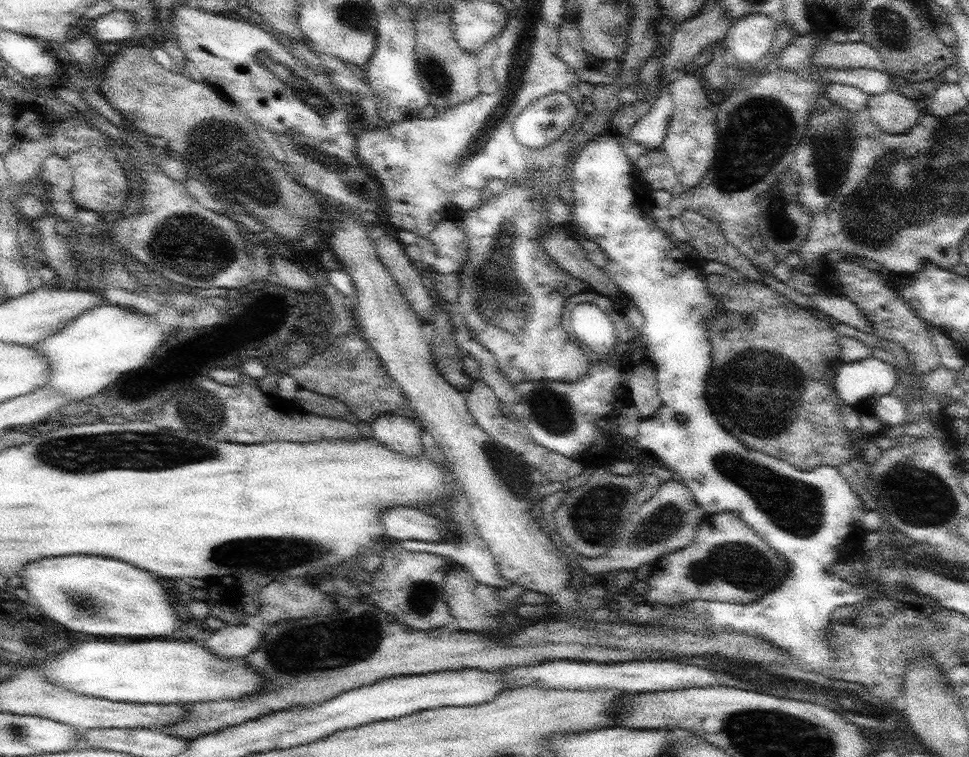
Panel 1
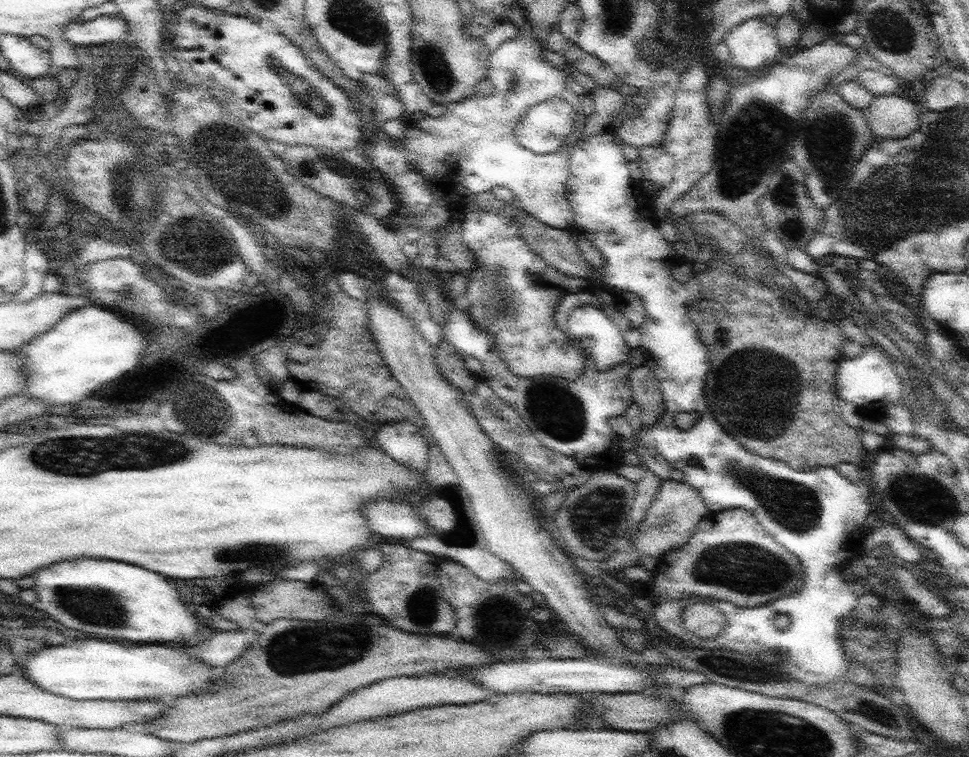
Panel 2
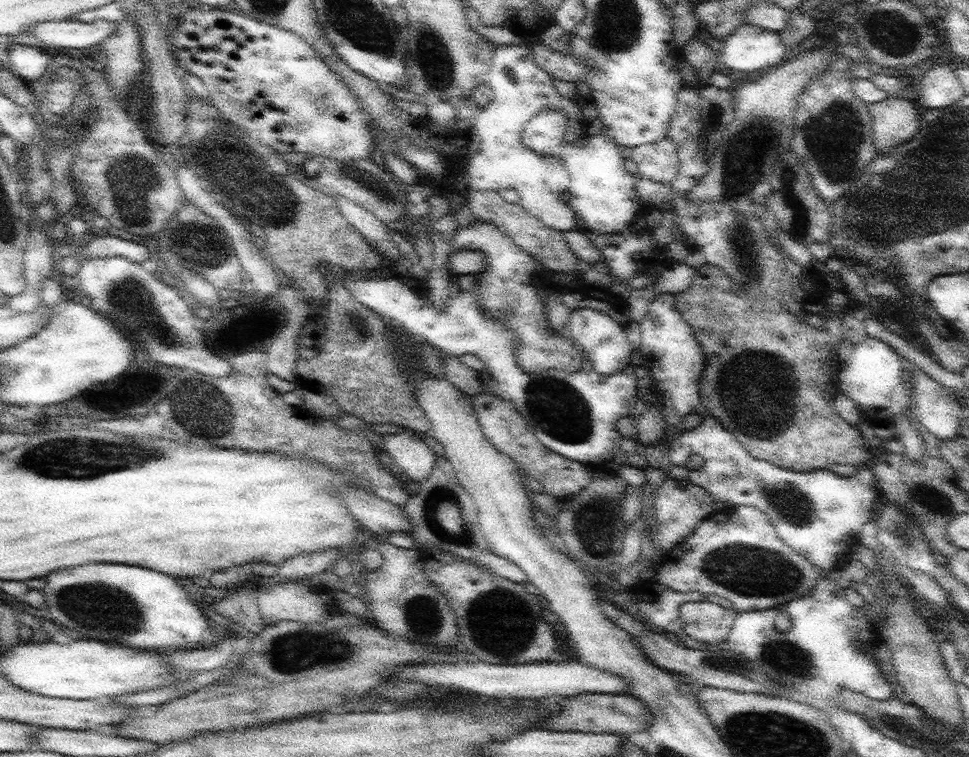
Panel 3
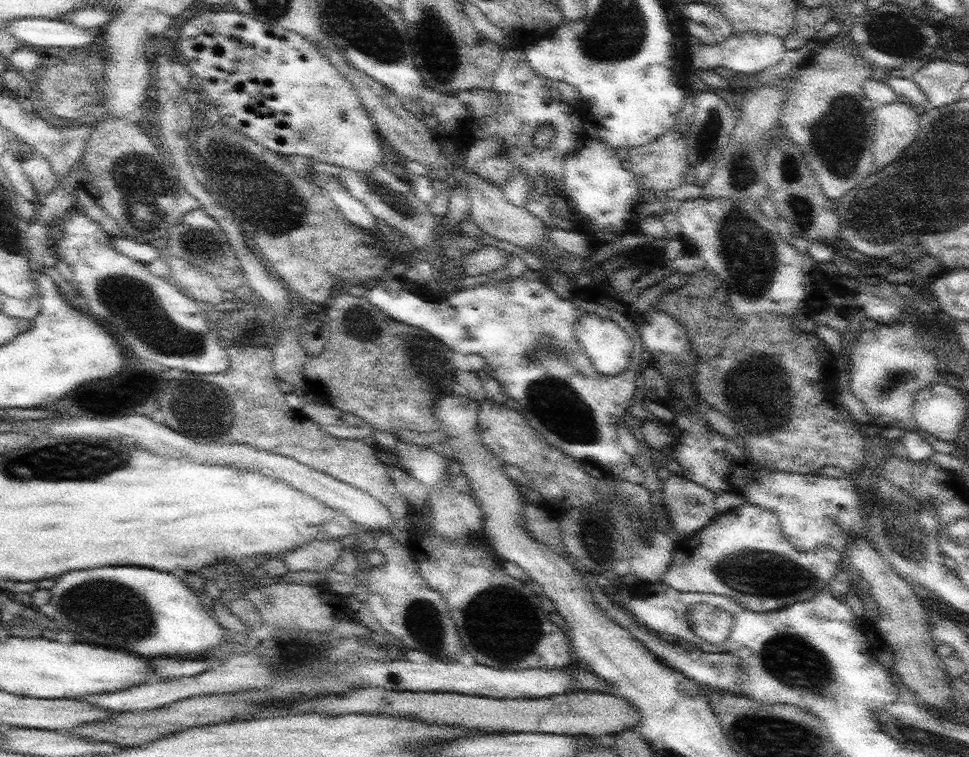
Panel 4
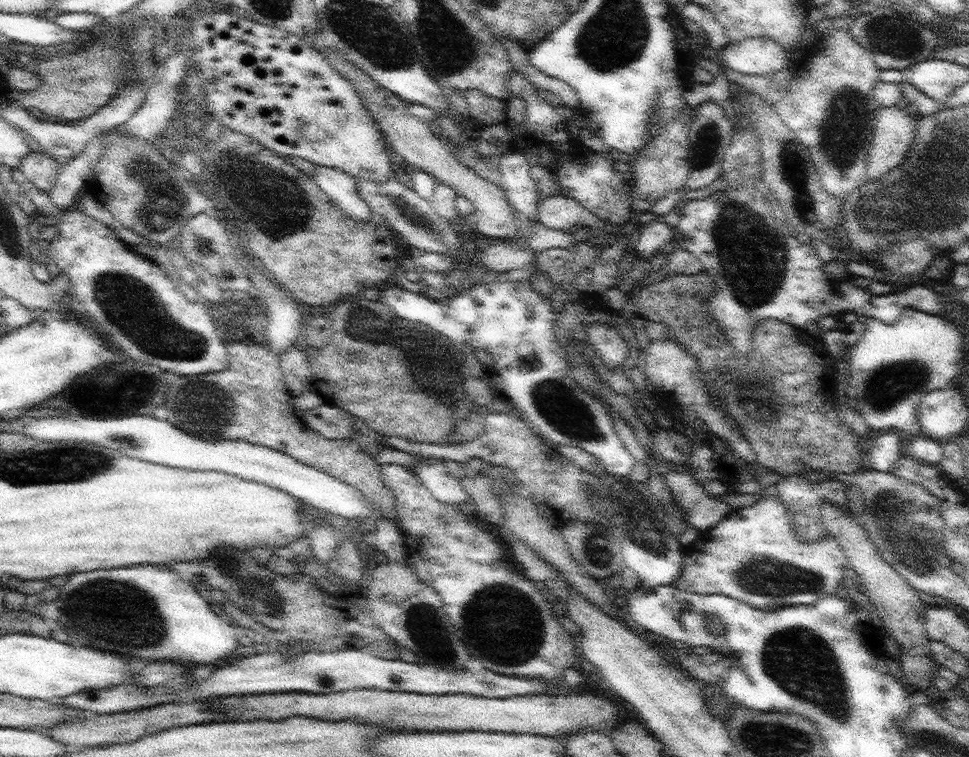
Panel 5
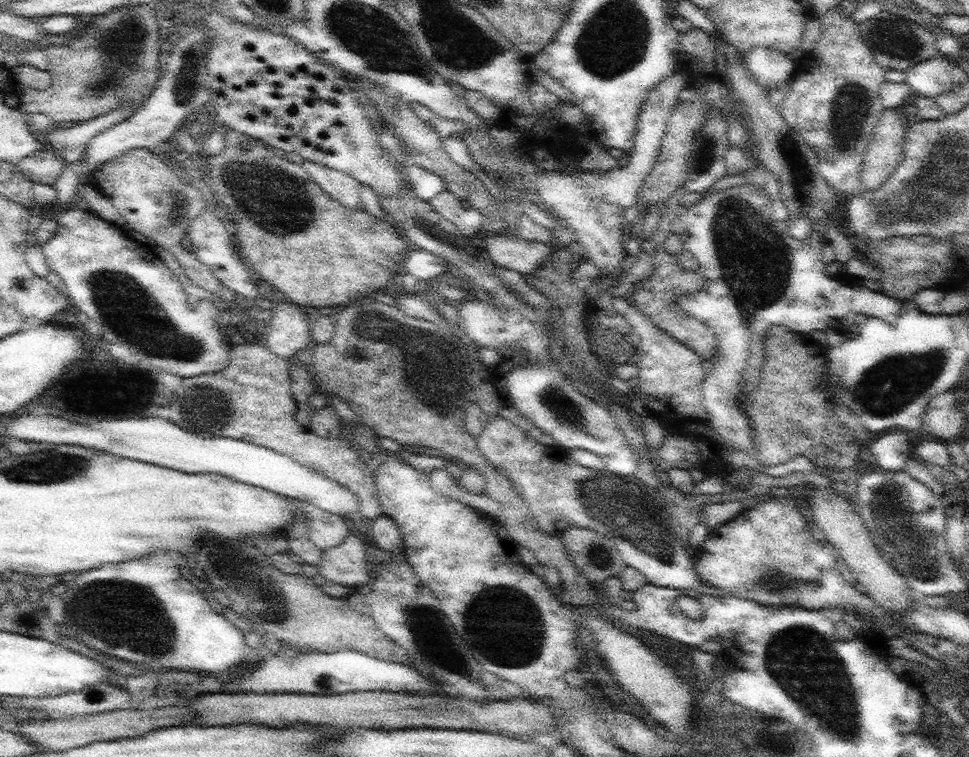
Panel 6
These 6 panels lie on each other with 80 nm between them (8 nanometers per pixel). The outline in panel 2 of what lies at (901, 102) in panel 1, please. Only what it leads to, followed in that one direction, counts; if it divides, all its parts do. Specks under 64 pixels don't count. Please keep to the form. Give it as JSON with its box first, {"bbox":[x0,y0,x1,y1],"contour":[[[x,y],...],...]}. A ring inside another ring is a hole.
{"bbox":[866,95,923,140],"contour":[[[898,95],[876,96],[866,109],[870,116],[870,129],[875,138],[880,140],[898,140],[914,134],[914,130],[917,130],[921,124],[923,110],[920,101],[912,102],[908,97],[900,98]]]}

